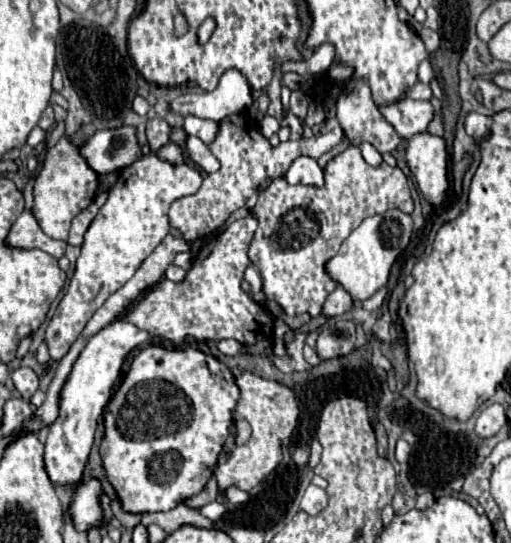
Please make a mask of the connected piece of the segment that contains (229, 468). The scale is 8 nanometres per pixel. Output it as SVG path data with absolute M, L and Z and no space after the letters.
M243 371L237 377L237 385L241 389L241 399L235 409L235 419L247 419L249 425L253 427L253 435L249 443L245 443L243 447L235 447L231 457L225 463L217 465L215 479L219 483L219 489L237 485L243 491L249 491L259 481L263 481L271 471L275 471L275 467L283 459L281 445L287 445L291 439L291 433L299 419L299 407L295 401L295 393L289 387L277 381L257 377L251 371Z

